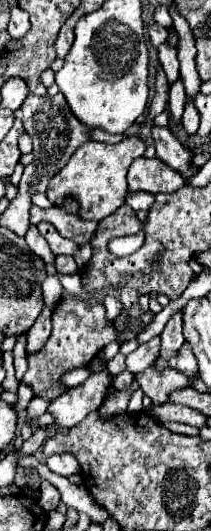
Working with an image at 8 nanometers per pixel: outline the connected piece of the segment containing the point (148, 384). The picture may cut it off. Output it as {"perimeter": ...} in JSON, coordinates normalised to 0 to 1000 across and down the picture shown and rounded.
{"perimeter":[[[701,691],[682,702],[645,706],[664,733],[720,751],[720,763],[777,763],[806,751],[806,740],[891,729],[891,710],[834,702],[825,695],[787,695],[777,702]]]}

